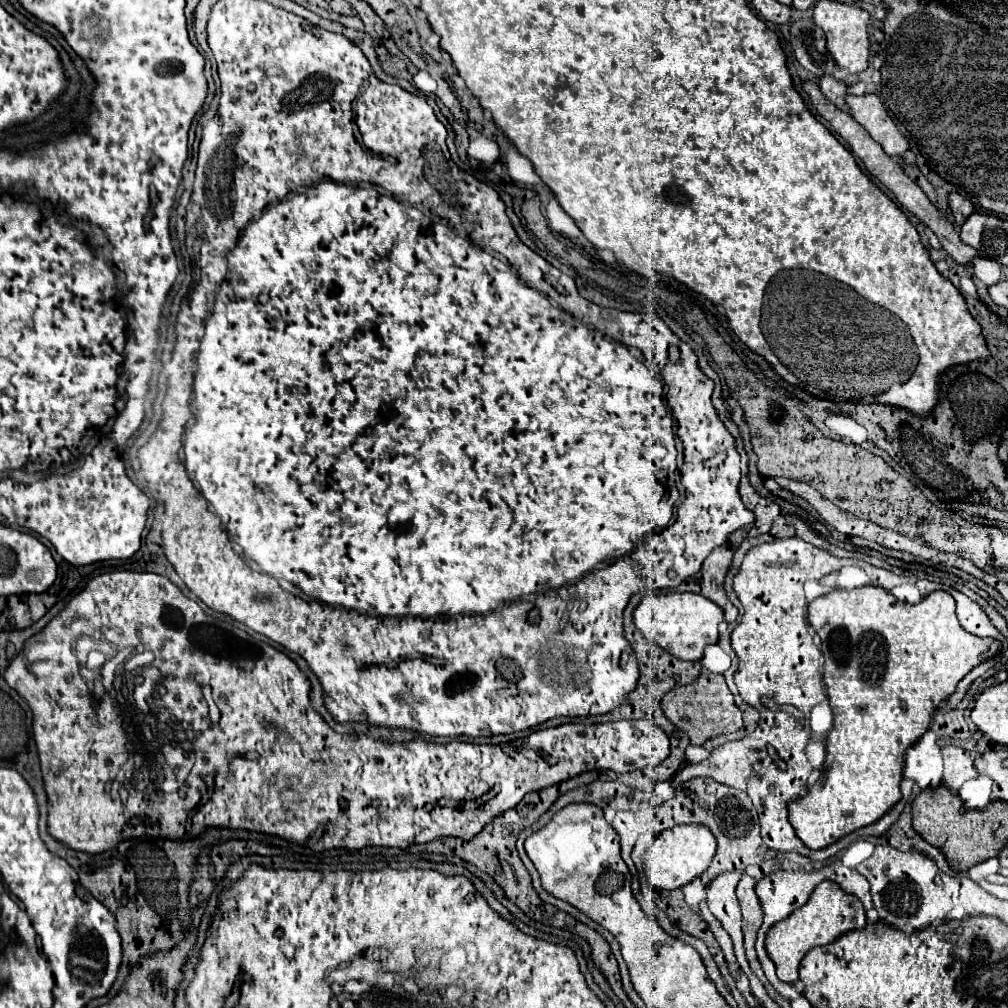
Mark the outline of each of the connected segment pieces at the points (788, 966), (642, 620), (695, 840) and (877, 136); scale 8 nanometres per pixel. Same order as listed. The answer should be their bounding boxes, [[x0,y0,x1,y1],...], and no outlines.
[[766,881,866,983],[634,593,722,661],[644,825,716,891],[846,95,908,155]]

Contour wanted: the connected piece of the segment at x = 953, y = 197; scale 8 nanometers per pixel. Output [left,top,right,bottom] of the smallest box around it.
[948,193,974,227]

